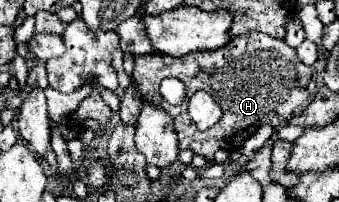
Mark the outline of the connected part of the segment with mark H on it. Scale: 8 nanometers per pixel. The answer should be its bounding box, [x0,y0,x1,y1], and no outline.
[133,31,311,165]

